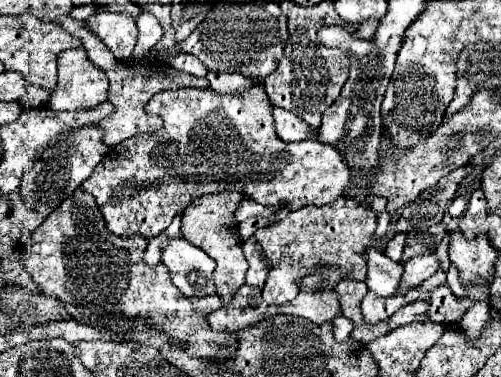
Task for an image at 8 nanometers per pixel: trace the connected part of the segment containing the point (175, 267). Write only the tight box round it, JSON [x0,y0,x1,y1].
[162,236,216,296]

